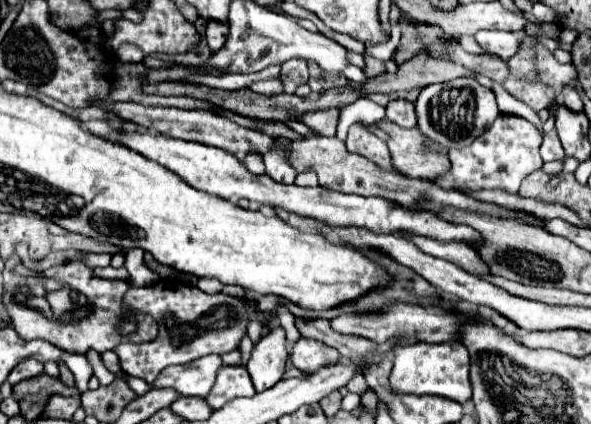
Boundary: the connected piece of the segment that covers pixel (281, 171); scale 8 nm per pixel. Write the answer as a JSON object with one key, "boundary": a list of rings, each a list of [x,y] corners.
{"boundary":[[[276,138],[276,144],[272,144],[272,148],[264,154],[266,174],[270,178],[274,178],[276,182],[294,184],[296,170],[292,170],[292,164],[288,162],[290,144],[292,144],[292,140],[288,140],[288,138]]]}

